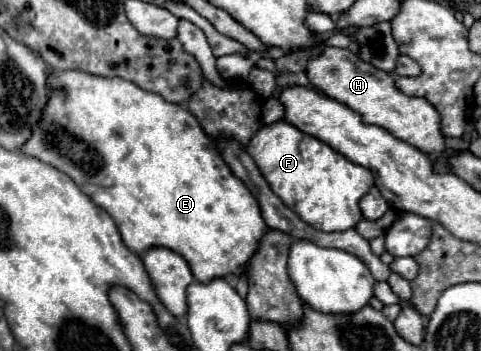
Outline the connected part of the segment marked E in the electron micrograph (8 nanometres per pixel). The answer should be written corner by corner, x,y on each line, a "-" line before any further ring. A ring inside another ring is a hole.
53,70
49,74
49,84
51,84
51,96
43,110
43,118
39,120
39,126
33,130
33,136
23,146
23,152
65,172
99,208
103,208
115,220
121,238
131,252
143,254
149,248
169,248
187,260
195,280
203,284
207,284
207,280
215,280
215,276
223,276
223,278
239,276
239,268
243,268
243,264
251,260
251,252
255,252
255,244
259,244
259,236
267,232
267,224
263,224
263,216
259,216
259,204
255,204
255,196
251,196
251,190
231,172
221,152
215,148
211,138
203,132
195,116
189,110
181,108
179,104
171,104
163,100
159,94
147,92
123,78
103,78
79,70

